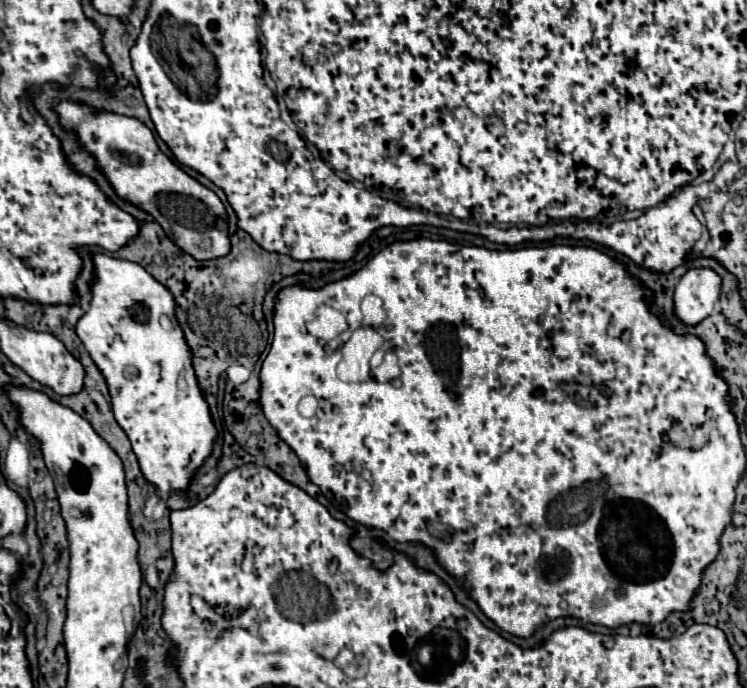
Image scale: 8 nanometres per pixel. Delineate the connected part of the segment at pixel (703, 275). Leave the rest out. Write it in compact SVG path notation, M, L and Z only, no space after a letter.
M710 268L688 270L674 292L674 316L686 326L696 326L714 312L720 294L720 276Z

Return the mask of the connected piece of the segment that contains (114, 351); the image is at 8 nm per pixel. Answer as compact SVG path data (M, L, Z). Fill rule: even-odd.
M96 254L94 266L96 284L92 286L90 310L78 320L76 334L106 378L116 422L128 434L144 478L158 488L162 498L170 492L186 492L196 470L212 454L218 430L192 368L192 350L176 320L174 296L134 262Z

